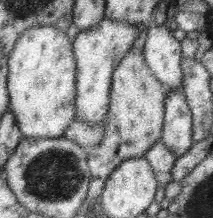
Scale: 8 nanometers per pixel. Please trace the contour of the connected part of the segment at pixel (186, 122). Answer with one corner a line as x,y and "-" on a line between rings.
169,89
167,93
161,140
176,157
186,153
195,142
192,113
185,93
181,89

